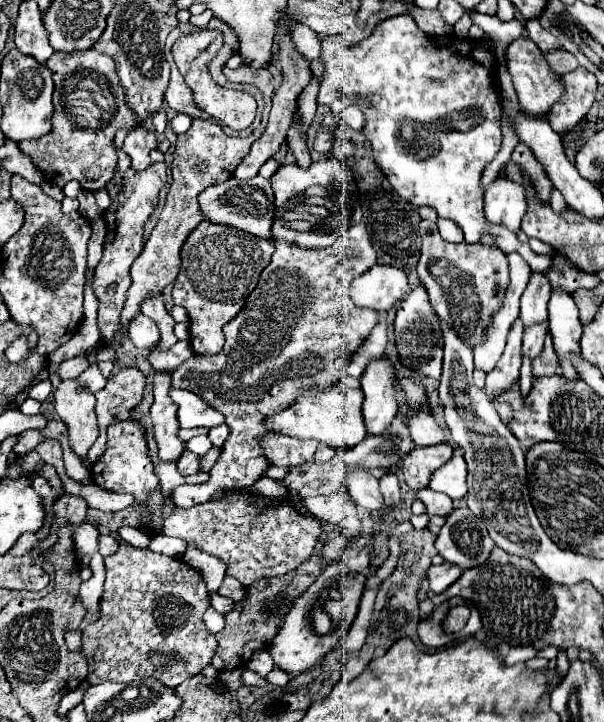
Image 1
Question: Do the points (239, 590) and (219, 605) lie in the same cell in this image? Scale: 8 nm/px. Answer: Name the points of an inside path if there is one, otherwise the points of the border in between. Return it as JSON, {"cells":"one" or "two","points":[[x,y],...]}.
{"cells":"two","points":[[218,594],[222,595],[223,597],[232,599],[234,601],[234,604]]}

